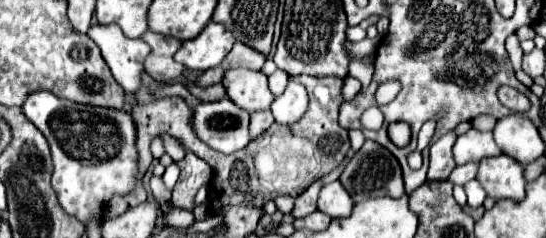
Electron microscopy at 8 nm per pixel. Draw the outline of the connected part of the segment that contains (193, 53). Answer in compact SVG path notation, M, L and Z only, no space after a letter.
M209 22L205 30L191 40L185 40L175 54L175 60L189 70L209 70L231 52L235 36L217 22Z

